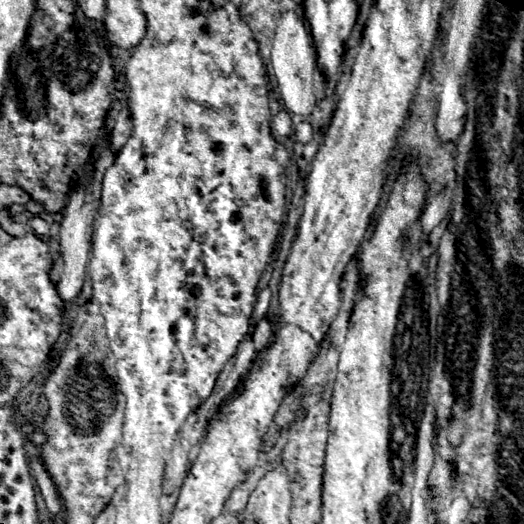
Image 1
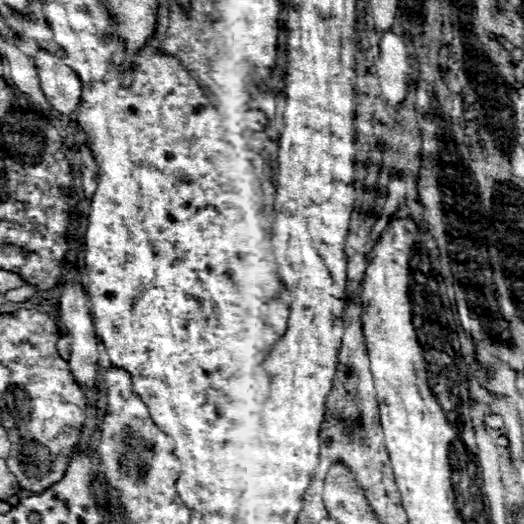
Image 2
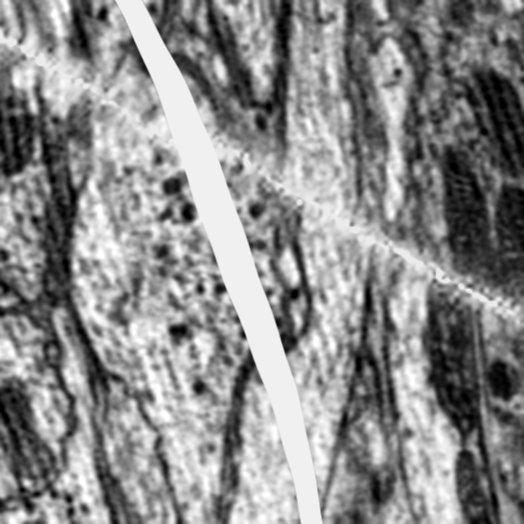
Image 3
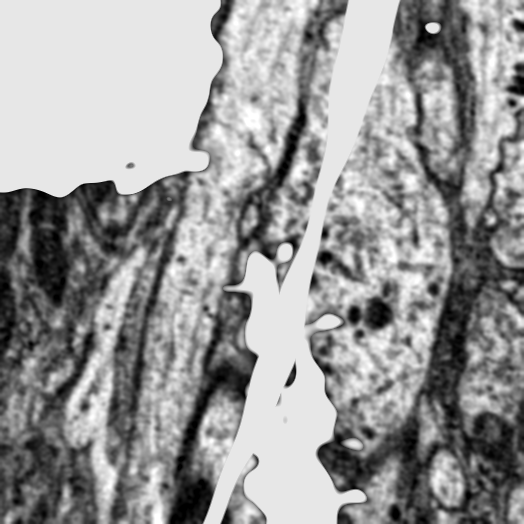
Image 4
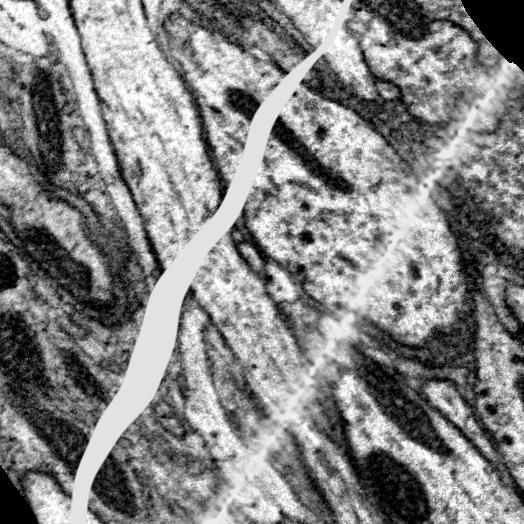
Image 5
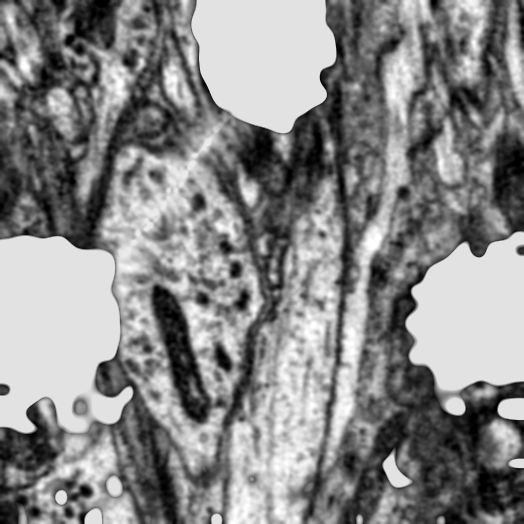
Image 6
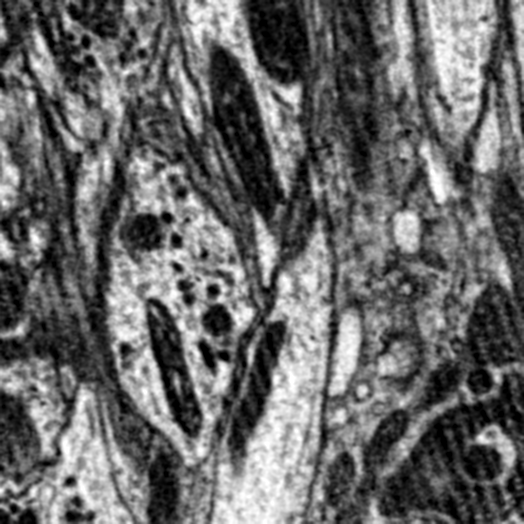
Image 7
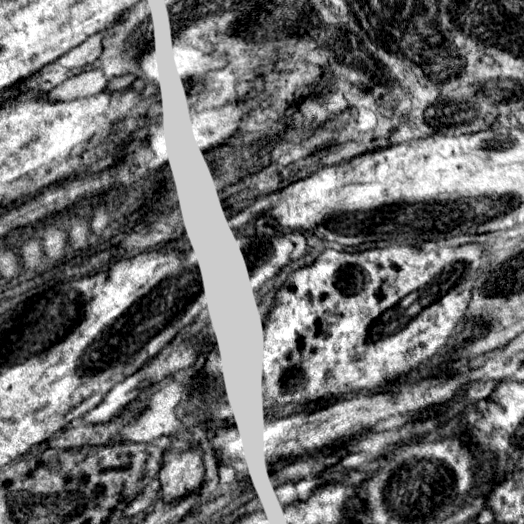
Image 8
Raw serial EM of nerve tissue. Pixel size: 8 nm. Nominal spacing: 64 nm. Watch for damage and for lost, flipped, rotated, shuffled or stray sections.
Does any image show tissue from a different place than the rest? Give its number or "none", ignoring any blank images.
none

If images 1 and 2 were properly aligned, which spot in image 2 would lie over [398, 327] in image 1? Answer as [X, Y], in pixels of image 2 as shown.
[412, 275]

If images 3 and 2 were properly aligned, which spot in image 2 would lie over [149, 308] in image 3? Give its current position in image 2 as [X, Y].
[160, 304]

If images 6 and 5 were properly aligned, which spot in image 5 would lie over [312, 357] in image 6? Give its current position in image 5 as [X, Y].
[163, 197]

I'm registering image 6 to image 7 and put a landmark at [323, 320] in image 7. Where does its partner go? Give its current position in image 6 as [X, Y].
[330, 312]

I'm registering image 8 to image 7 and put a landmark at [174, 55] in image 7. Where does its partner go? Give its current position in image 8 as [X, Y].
[81, 422]

